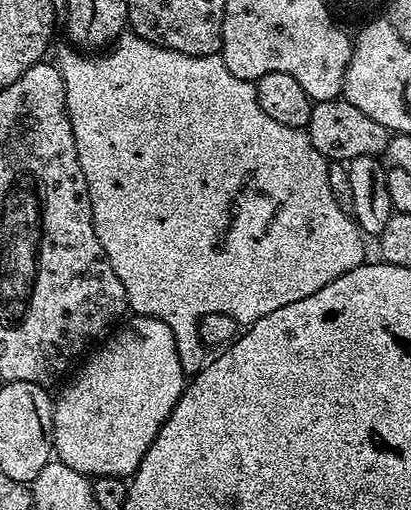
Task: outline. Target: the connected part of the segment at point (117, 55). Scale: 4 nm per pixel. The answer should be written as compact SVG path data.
M131 32L121 34L103 52L93 54L81 52L68 44L63 45L55 47L54 64L64 81L66 108L74 132L74 144L78 148L78 164L82 164L82 176L86 176L86 188L90 192L94 232L114 272L118 272L122 288L126 288L128 310L136 316L162 320L162 324L174 332L178 360L182 360L185 375L195 376L205 365L206 347L200 340L200 319L208 314L225 314L241 327L247 328L253 322L262 320L262 316L270 316L270 312L286 308L286 304L294 304L294 300L306 300L306 296L314 296L318 288L326 288L326 284L338 280L338 276L364 265L366 238L356 225L355 218L340 207L338 200L334 200L334 192L330 192L329 159L323 158L318 148L314 148L304 130L278 124L278 120L266 116L256 99L255 85L235 78L219 54L190 56L165 46L156 46Z

